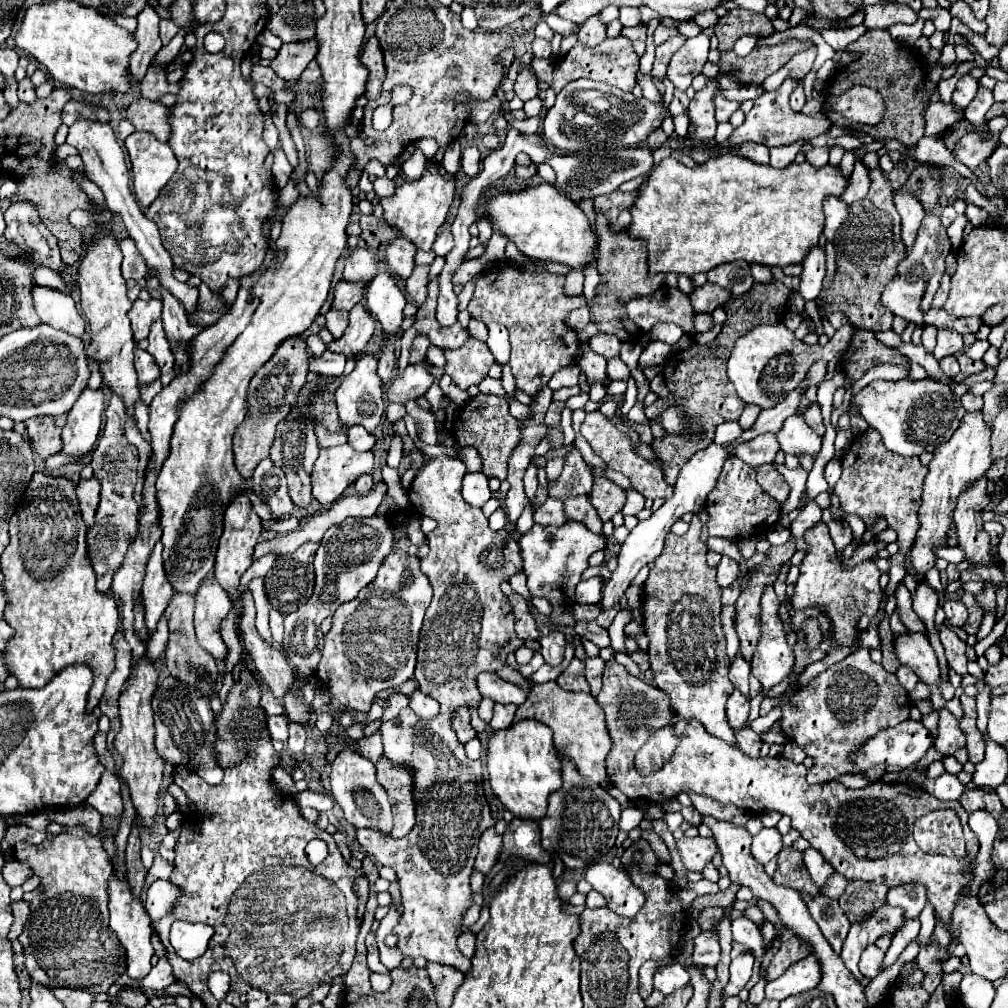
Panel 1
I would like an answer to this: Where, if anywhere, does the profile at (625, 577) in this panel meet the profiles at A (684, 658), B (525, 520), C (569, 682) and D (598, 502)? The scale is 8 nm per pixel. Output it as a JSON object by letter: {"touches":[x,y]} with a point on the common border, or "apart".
{"A":{"touches":[663,546]},"B":"apart","C":"apart","D":"apart"}

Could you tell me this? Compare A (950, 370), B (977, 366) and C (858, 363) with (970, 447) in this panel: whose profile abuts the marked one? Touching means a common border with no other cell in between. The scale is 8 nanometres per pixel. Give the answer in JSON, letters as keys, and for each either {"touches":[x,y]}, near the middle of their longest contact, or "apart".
{"A":"apart","B":"apart","C":"apart"}

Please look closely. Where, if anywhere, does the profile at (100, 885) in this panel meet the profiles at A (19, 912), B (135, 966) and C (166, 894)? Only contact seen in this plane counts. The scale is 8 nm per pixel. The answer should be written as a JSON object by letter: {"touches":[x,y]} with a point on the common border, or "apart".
{"A":{"touches":[29,916]},"B":{"touches":[109,924]},"C":"apart"}

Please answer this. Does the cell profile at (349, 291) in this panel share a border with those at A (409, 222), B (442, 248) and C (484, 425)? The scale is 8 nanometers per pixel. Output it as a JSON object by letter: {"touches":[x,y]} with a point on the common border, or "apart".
{"A":"apart","B":"apart","C":"apart"}

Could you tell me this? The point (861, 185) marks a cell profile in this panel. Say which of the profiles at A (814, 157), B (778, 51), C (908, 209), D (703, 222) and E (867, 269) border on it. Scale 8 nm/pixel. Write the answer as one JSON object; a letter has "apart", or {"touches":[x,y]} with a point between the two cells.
{"A":"apart","B":"apart","C":"apart","D":{"touches":[846,187]},"E":{"touches":[867,192]}}

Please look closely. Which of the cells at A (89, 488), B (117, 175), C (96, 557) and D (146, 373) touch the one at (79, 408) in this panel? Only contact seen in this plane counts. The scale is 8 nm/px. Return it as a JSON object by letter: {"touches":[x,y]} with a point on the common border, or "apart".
{"A":"apart","B":"apart","C":{"touches":[94,445]},"D":"apart"}

